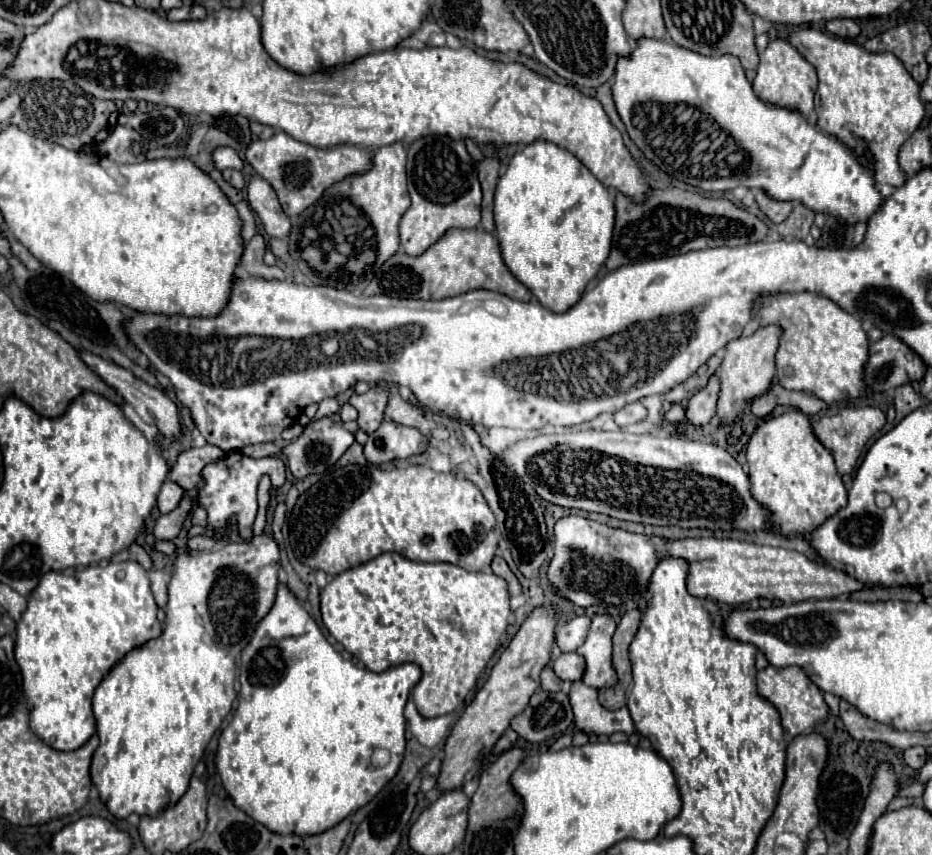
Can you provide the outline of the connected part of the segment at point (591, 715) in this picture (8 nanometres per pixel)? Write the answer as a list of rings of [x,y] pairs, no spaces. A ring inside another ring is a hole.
[[[575,681],[569,691],[571,707],[575,713],[575,725],[585,733],[612,735],[614,733],[633,734],[633,719],[627,707],[619,711],[607,711],[599,705],[598,690],[587,687],[583,681]]]

